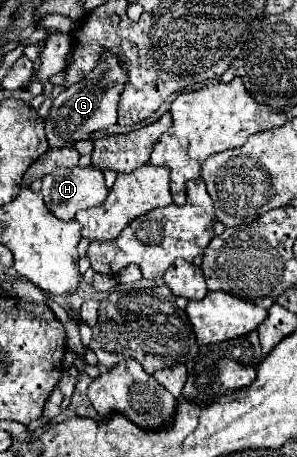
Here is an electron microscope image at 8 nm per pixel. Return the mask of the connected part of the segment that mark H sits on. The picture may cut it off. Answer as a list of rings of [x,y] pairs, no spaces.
[[[75,166],[75,168],[57,168],[55,172],[47,174],[43,178],[43,188],[41,188],[43,196],[45,196],[45,204],[47,208],[61,220],[73,220],[75,218],[75,212],[77,210],[83,210],[83,208],[93,208],[97,204],[101,204],[109,190],[105,186],[105,176],[99,168],[95,166],[87,166],[87,168],[81,168],[81,166]]]

